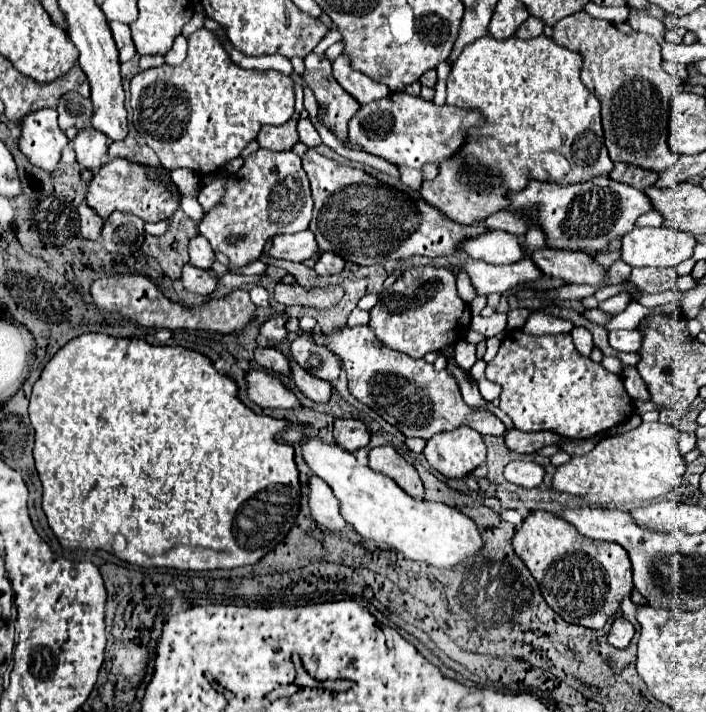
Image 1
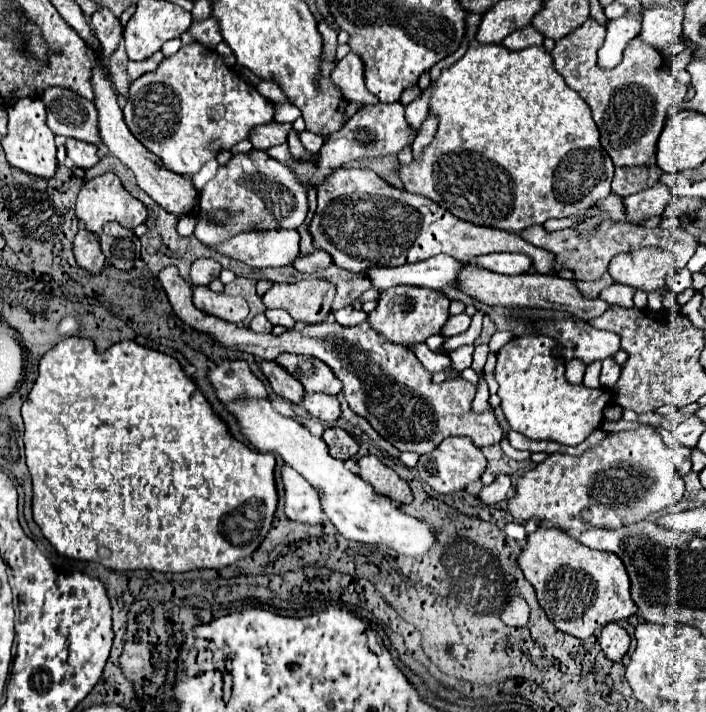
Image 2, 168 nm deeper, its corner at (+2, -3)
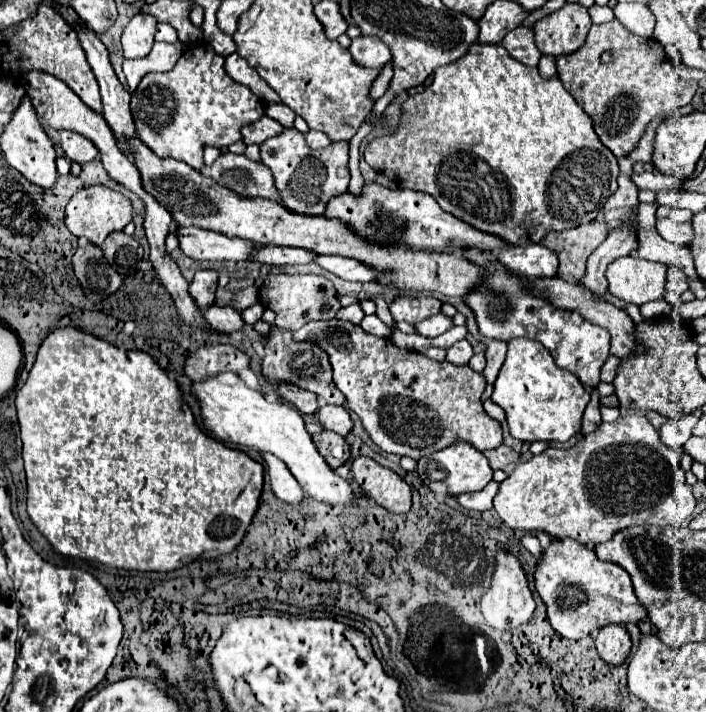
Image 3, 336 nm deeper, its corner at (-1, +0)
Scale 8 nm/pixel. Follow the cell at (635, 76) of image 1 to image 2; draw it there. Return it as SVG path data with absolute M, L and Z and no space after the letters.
M593 18L585 20L579 28L575 28L575 32L569 32L567 36L563 36L563 40L555 42L555 48L553 48L555 70L565 78L567 86L573 88L575 92L579 92L579 96L591 106L595 124L601 132L601 146L611 156L613 164L615 166L645 166L655 158L655 148L657 148L657 140L665 128L667 110L671 106L679 104L685 98L687 90L681 82L677 82L675 70L671 68L669 62L665 62L663 54L659 50L655 50L653 46L645 44L639 36L627 44L627 48L623 52L623 60L615 68L603 70L597 64L597 50L603 46L603 42L605 42L605 28L601 24L597 24Z

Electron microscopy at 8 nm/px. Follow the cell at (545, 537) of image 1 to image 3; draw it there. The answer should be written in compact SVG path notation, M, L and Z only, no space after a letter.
M552 539L536 569L536 591L546 603L548 621L566 639L582 639L604 625L640 623L648 617L638 603L630 575L616 563L604 563L592 549L574 539Z

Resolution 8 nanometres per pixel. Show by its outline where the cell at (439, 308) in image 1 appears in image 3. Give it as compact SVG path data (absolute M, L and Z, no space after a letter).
M396 297L390 305L390 313L394 321L406 321L406 323L418 323L430 315L440 313L442 303L434 297Z

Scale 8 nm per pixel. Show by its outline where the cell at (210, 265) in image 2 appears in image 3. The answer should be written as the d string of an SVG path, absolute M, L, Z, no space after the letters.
M196 271L194 281L190 283L190 295L196 301L196 305L206 311L214 303L218 273L216 271Z

